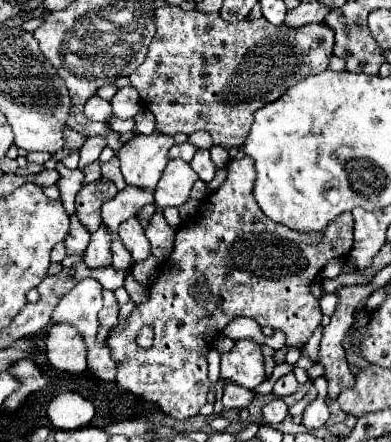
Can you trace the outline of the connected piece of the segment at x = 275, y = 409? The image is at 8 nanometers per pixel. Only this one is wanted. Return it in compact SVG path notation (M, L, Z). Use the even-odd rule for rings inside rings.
M276 398L276 400L272 400L272 402L268 402L264 406L262 414L264 414L264 422L280 424L284 420L284 416L288 414L288 406L286 406L286 402L282 398Z

